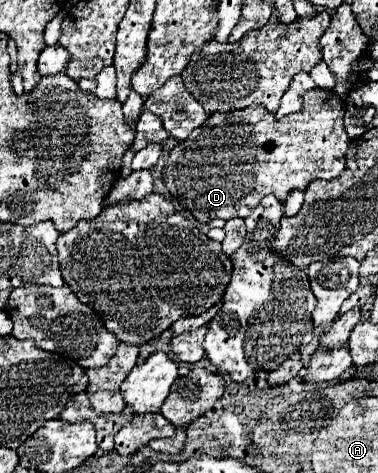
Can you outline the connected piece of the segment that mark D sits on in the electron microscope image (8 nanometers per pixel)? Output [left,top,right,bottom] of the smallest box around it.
[163,88,349,222]

